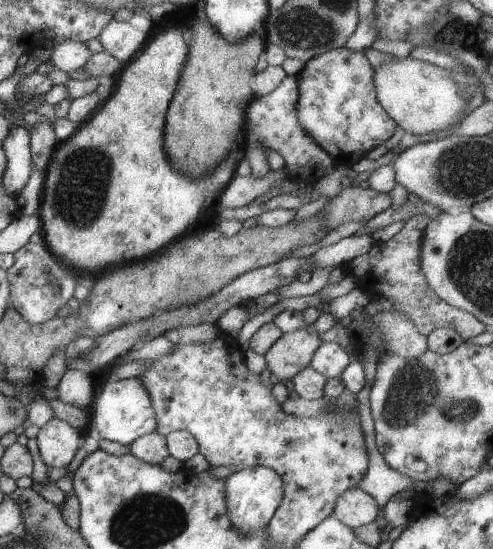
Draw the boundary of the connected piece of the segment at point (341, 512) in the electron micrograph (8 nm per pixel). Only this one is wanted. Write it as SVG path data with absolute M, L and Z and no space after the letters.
M349 488L335 497L331 515L343 525L354 529L379 517L378 511L377 501L372 495L361 489Z

